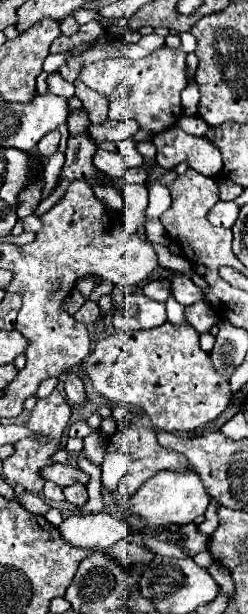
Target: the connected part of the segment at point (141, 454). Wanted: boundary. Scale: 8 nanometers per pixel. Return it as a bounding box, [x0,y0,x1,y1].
[108,424,188,500]

